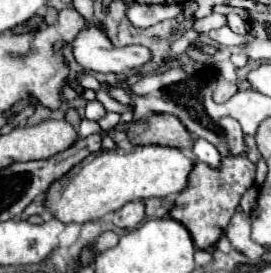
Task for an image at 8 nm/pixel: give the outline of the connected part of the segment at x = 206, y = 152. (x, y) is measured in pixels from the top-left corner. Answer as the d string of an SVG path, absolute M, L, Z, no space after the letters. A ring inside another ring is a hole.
M196 138L194 148L192 148L192 154L194 154L200 162L208 164L208 166L214 168L214 170L216 170L218 166L222 166L222 154L218 152L218 148L216 148L214 144L210 144L207 140Z

